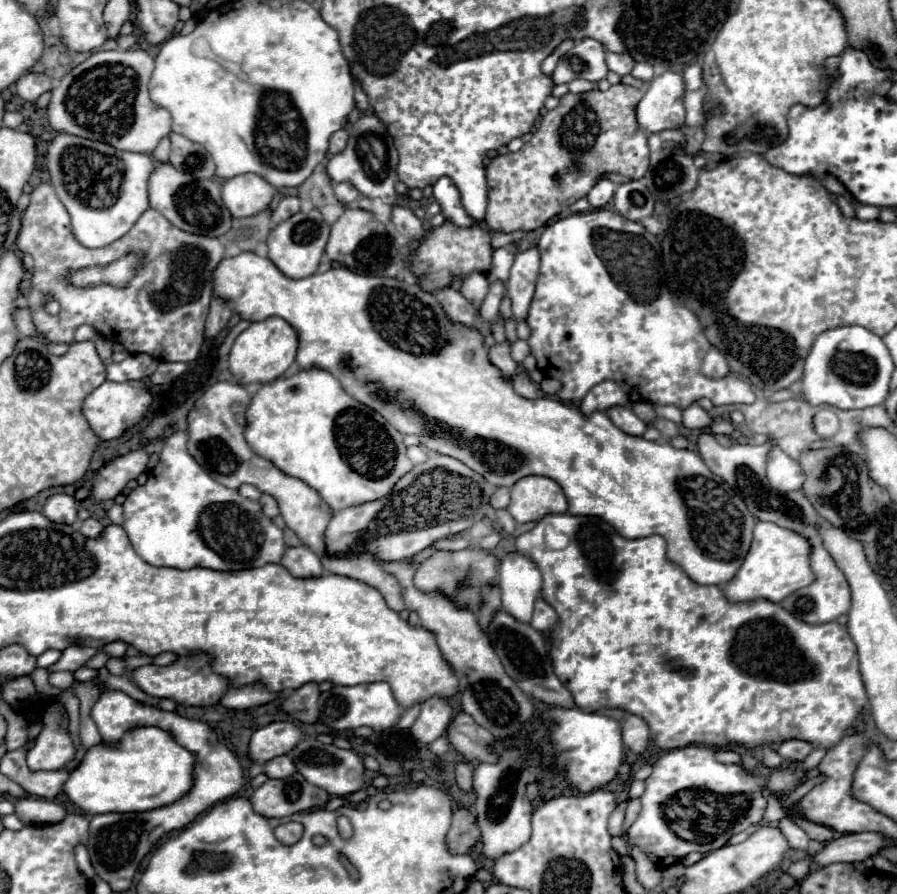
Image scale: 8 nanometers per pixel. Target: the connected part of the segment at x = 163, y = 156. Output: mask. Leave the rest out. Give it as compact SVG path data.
M162 138L160 144L156 146L156 150L152 152L152 156L158 160L158 162L168 162L168 154L170 154L170 138Z

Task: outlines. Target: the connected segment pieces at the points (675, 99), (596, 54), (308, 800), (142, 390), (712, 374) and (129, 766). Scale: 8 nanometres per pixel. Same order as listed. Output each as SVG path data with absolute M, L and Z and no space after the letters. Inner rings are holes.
M664 72L656 76L644 98L636 108L636 120L648 134L658 134L662 130L680 130L684 126L684 80L676 72Z
M584 38L582 42L578 42L570 52L566 52L560 58L560 62L552 74L552 80L556 84L572 82L576 78L600 82L602 78L606 78L606 74L608 74L608 66L606 66L604 46L598 40Z
M292 774L282 780L266 780L252 794L252 806L266 818L284 818L312 808L324 808L330 800L326 790L312 786L302 774Z
M106 380L102 386L98 386L84 400L82 414L100 440L120 438L128 428L132 428L134 424L138 424L146 416L150 404L152 404L152 396L150 396L146 382L142 382L142 380L132 380L132 382L110 382L110 380Z
M712 348L704 356L704 360L700 364L700 374L704 374L706 378L712 378L712 380L724 378L728 374L728 364L724 362L724 356L716 348Z
M160 728L128 730L116 746L96 744L64 782L64 794L86 814L144 812L182 798L192 786L192 754Z

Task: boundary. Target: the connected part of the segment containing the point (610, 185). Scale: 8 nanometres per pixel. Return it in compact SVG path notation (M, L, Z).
M602 178L602 180L596 182L594 188L588 192L588 200L590 200L590 204L592 204L594 208L602 208L604 204L608 204L608 202L612 200L612 196L614 196L614 188L616 188L616 184L614 184L612 180Z

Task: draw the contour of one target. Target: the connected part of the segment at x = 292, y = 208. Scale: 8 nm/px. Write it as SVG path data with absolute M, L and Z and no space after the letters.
M282 198L272 212L272 220L274 224L280 224L290 216L294 216L298 210L300 210L300 198Z

